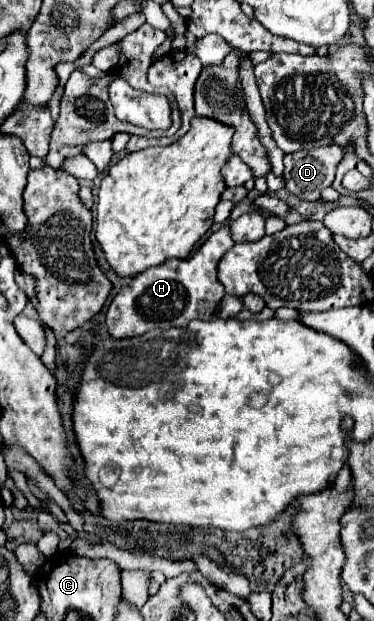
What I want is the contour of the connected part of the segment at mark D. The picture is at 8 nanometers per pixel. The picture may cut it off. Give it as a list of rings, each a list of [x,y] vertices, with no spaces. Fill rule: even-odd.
[[[324,146],[320,150],[300,150],[284,156],[286,190],[300,200],[316,202],[322,188],[334,182],[336,166],[342,160],[338,146]]]

